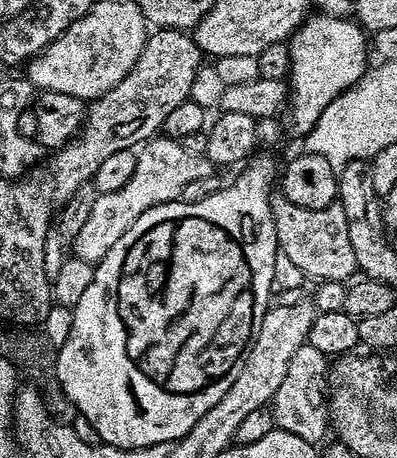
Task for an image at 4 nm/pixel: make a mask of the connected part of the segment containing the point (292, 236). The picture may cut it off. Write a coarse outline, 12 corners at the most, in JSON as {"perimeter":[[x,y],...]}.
{"perimeter":[[340,202],[269,204],[284,262],[345,283],[358,274]]}

